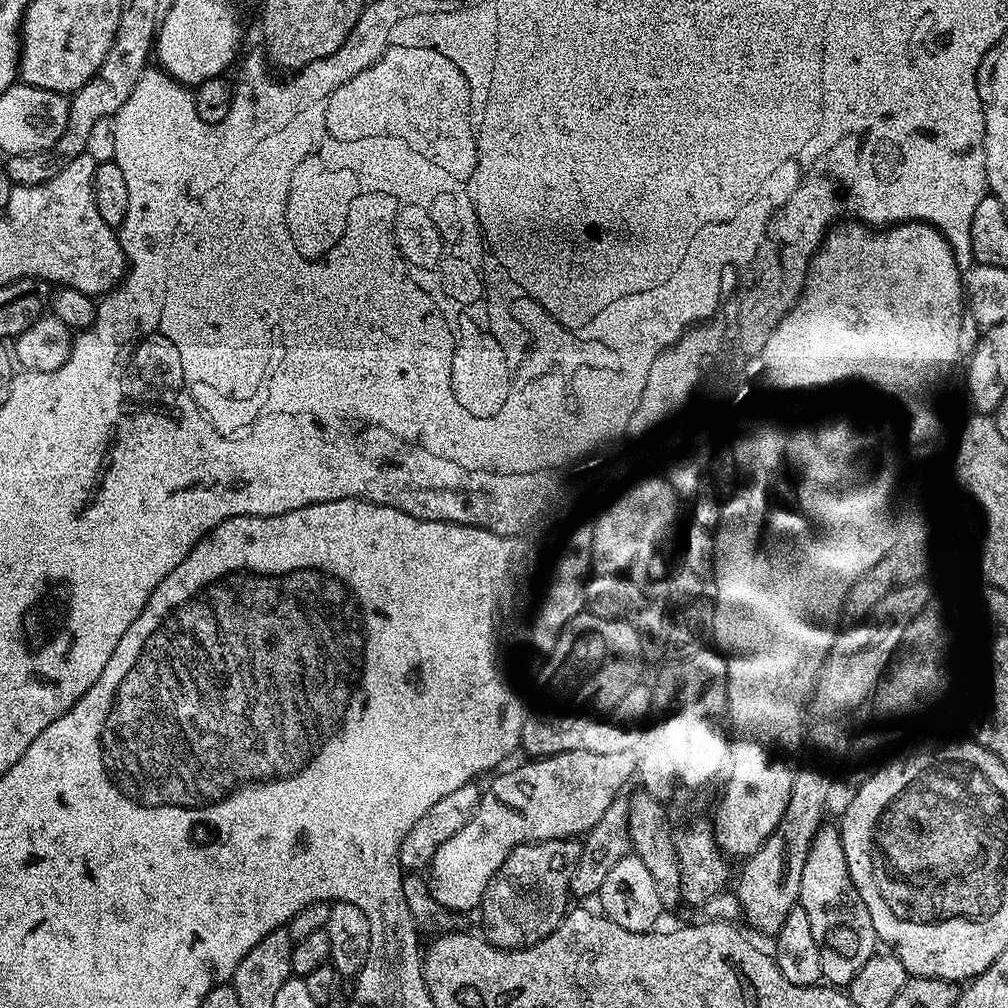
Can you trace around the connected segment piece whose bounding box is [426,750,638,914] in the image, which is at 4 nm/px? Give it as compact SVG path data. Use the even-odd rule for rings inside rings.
M577 750L574 752L563 752L557 756L542 756L539 758L529 759L529 764L524 764L521 768L516 768L513 772L501 771L501 776L493 775L489 782L488 788L486 787L481 791L480 801L478 802L478 810L474 810L474 818L470 818L470 822L466 822L466 826L462 826L462 830L458 830L458 834L454 834L454 838L450 838L446 842L442 842L442 846L438 846L438 850L432 858L430 865L430 873L427 877L427 887L430 889L430 896L433 901L441 909L448 909L452 912L460 912L463 914L470 913L473 910L479 909L480 899L482 894L486 890L486 886L494 878L494 874L500 869L500 862L512 851L513 848L517 848L519 844L531 844L533 842L539 842L541 840L566 840L569 838L583 837L587 832L593 828L598 822L598 818L602 818L602 814L606 814L606 810L610 810L610 806L621 795L620 791L628 784L628 779L633 779L634 773L637 771L637 761L631 755L618 755L618 756L595 756L589 752L583 750Z

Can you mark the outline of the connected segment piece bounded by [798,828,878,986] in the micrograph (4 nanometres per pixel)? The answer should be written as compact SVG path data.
M822 828L812 840L807 862L803 864L799 896L799 907L809 915L810 930L822 956L822 978L831 985L846 986L877 953L878 941L870 912L849 876L839 831Z

